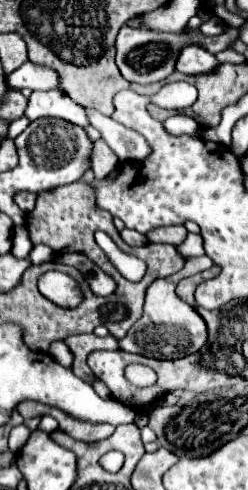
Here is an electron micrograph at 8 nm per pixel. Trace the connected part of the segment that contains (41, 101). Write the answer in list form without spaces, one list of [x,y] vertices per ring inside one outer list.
[[[46,90],[46,92],[32,92],[32,96],[28,98],[28,108],[24,112],[24,116],[28,120],[36,120],[36,118],[44,118],[44,116],[56,116],[56,118],[64,118],[72,124],[78,126],[90,126],[86,110],[82,106],[78,106],[76,102],[72,102],[64,92],[60,90]]]

